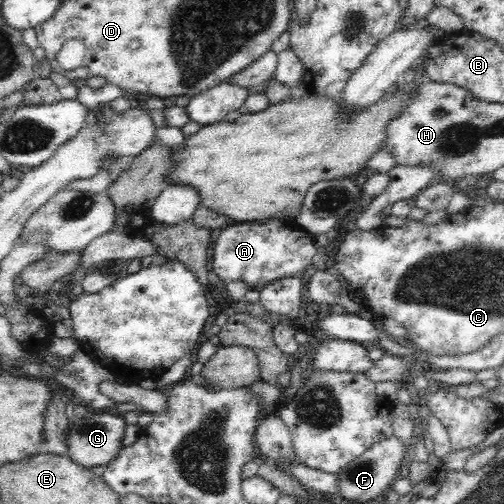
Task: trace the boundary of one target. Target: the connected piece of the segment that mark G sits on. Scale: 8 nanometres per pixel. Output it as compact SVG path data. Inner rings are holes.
M90 411L82 418L76 417L66 428L66 456L86 469L91 470L92 467L100 465L106 466L106 462L110 463L110 460L114 460L118 450L123 448L123 446L120 446L120 440L124 437L125 427L125 420L118 418L118 416L112 416L112 414Z

